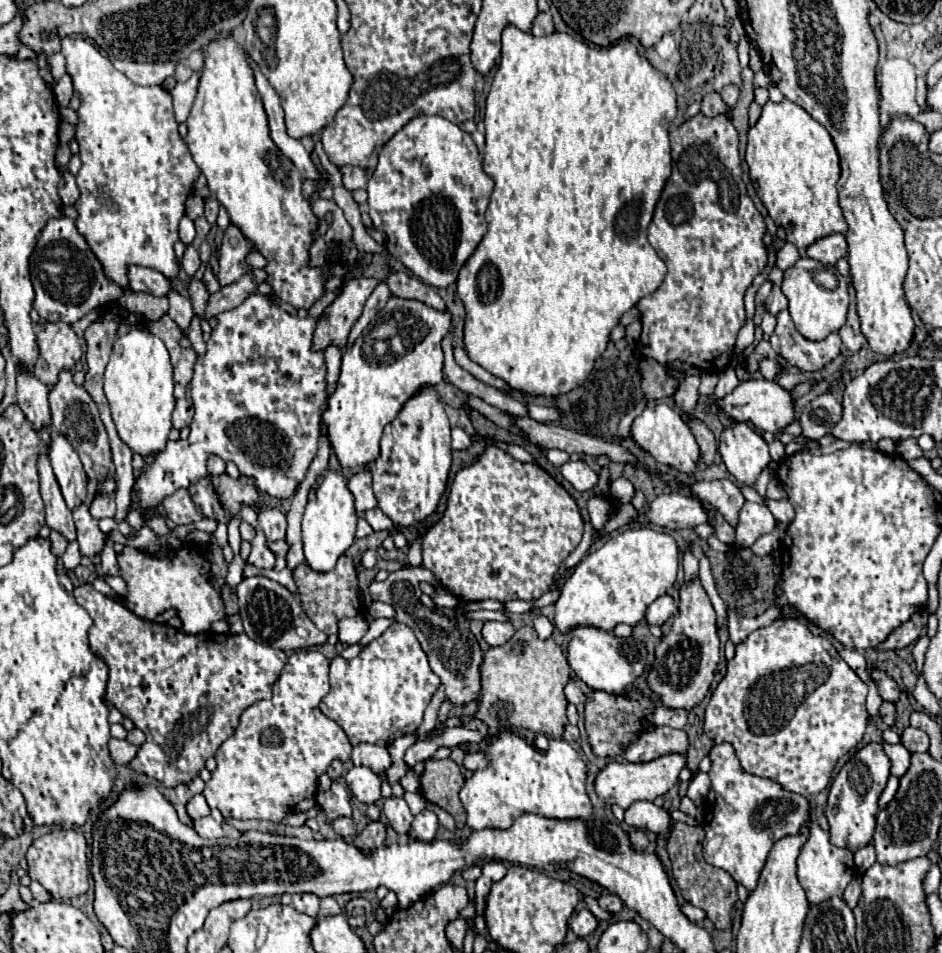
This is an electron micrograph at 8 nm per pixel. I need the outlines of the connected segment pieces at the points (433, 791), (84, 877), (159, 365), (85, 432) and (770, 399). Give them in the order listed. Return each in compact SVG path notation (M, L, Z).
M452 759L424 761L424 773L420 775L420 793L426 801L448 811L454 817L458 829L466 825L466 811L458 797L464 781L466 779L460 767L454 765Z
M60 829L46 833L38 839L28 849L26 861L28 861L28 875L32 881L38 881L56 901L68 901L72 895L82 895L88 891L88 857L86 857L88 843L80 831L74 829Z
M130 329L126 335L118 337L112 349L110 363L104 373L104 393L110 403L112 419L116 423L120 439L138 455L146 457L150 453L162 453L168 441L168 433L172 429L172 411L174 411L174 381L172 381L172 363L168 357L168 349L156 335L144 329Z
M62 371L58 383L50 391L50 413L52 413L52 427L60 435L68 437L70 445L76 449L76 453L82 461L82 467L90 469L88 473L96 481L100 481L100 477L116 477L116 467L114 467L112 455L110 455L108 433L106 433L106 427L102 425L102 419L98 415L98 407L92 401L92 397L88 395L88 391L84 387L78 387L72 381L70 371Z
M750 379L740 383L730 395L724 399L716 401L716 409L724 411L730 419L736 421L752 421L758 429L762 431L782 431L794 421L794 399L792 393L780 387L776 381L766 381L766 379Z

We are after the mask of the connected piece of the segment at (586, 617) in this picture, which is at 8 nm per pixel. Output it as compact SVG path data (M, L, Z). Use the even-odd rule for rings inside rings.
M632 527L618 531L604 545L600 545L588 557L584 557L574 569L572 577L564 583L560 597L554 603L554 627L562 633L570 633L580 625L588 625L604 631L612 631L618 623L626 623L634 627L638 621L644 619L648 605L656 597L672 589L676 581L676 573L678 573L678 545L672 535L658 533L650 527Z

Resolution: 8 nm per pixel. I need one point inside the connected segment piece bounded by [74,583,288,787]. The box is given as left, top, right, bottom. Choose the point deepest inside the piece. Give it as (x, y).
(186, 692)

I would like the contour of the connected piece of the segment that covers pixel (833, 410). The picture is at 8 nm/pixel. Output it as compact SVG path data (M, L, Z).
M830 393L816 397L810 401L802 413L800 413L800 423L802 423L802 435L808 439L822 439L828 435L828 429L836 425L842 417L842 403L838 403Z

